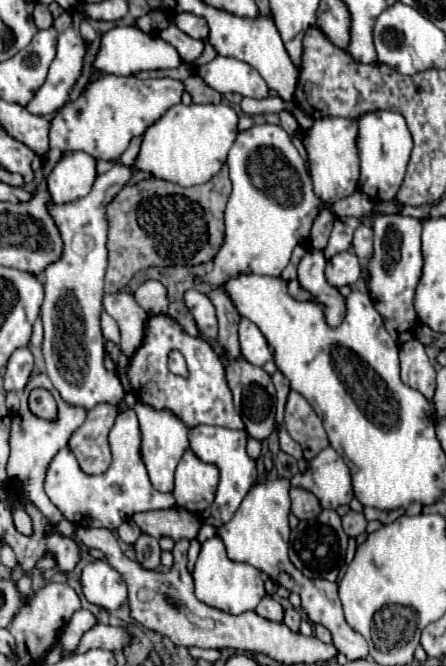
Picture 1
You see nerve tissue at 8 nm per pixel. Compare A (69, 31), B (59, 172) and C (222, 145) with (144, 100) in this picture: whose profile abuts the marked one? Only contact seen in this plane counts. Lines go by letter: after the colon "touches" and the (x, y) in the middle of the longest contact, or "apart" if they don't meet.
A: touches (60, 108)
B: touches (68, 152)
C: touches (160, 116)

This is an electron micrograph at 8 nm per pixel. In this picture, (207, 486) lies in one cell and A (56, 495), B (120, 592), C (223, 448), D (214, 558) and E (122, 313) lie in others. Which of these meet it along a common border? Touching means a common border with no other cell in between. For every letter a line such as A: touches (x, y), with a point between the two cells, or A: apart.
A: touches (174, 498)
B: apart
C: touches (218, 478)
D: apart
E: apart

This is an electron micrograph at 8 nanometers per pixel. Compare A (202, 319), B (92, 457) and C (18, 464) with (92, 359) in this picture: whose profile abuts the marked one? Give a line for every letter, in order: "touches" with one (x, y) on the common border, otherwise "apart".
A: apart
B: touches (101, 403)
C: touches (60, 394)

